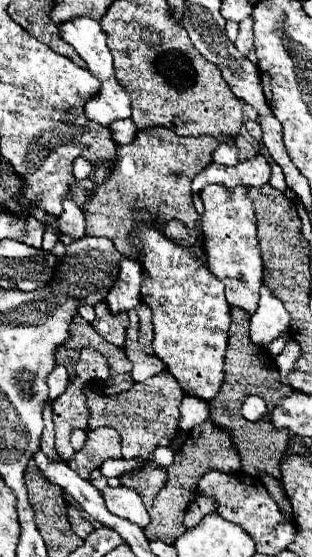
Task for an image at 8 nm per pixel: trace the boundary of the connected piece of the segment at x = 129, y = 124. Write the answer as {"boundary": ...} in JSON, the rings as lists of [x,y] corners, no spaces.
{"boundary":[[[122,119],[122,121],[112,121],[110,125],[110,131],[112,131],[112,139],[118,143],[118,145],[124,145],[124,143],[130,143],[134,139],[134,133],[138,131],[134,121],[132,119]]]}

